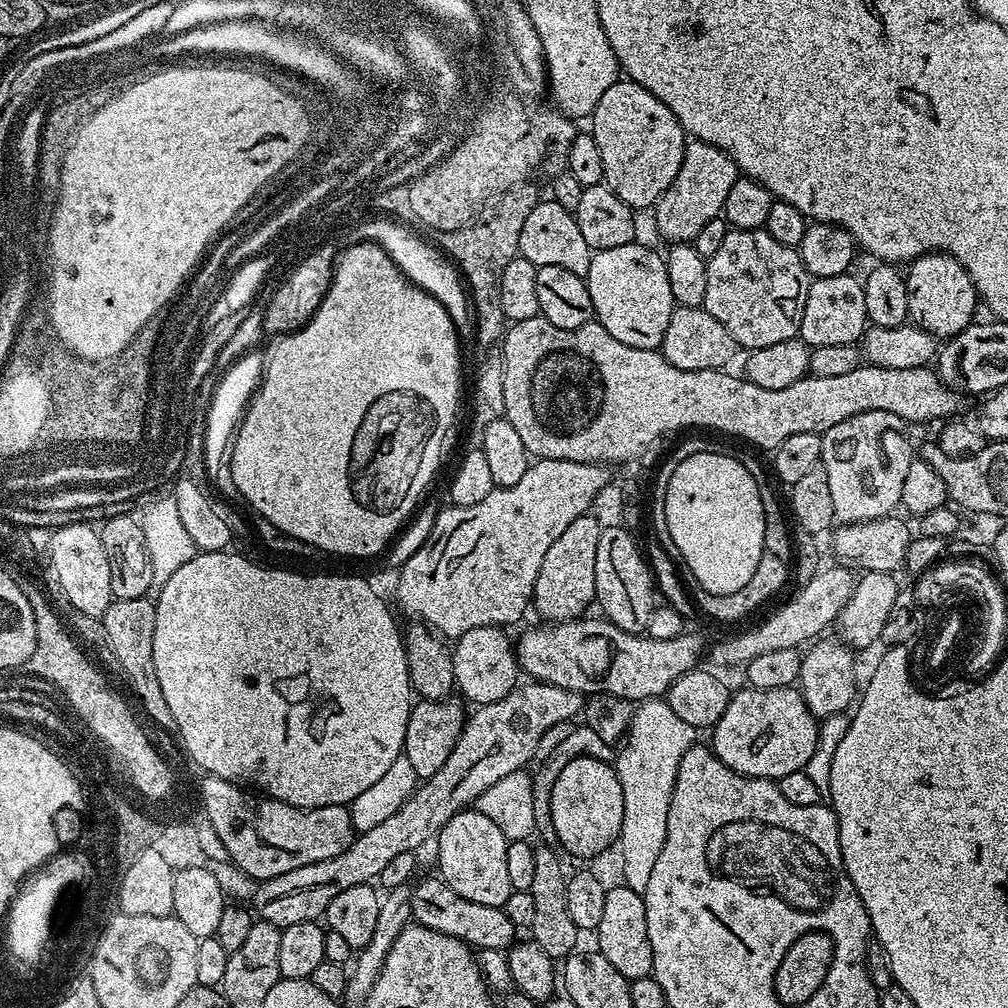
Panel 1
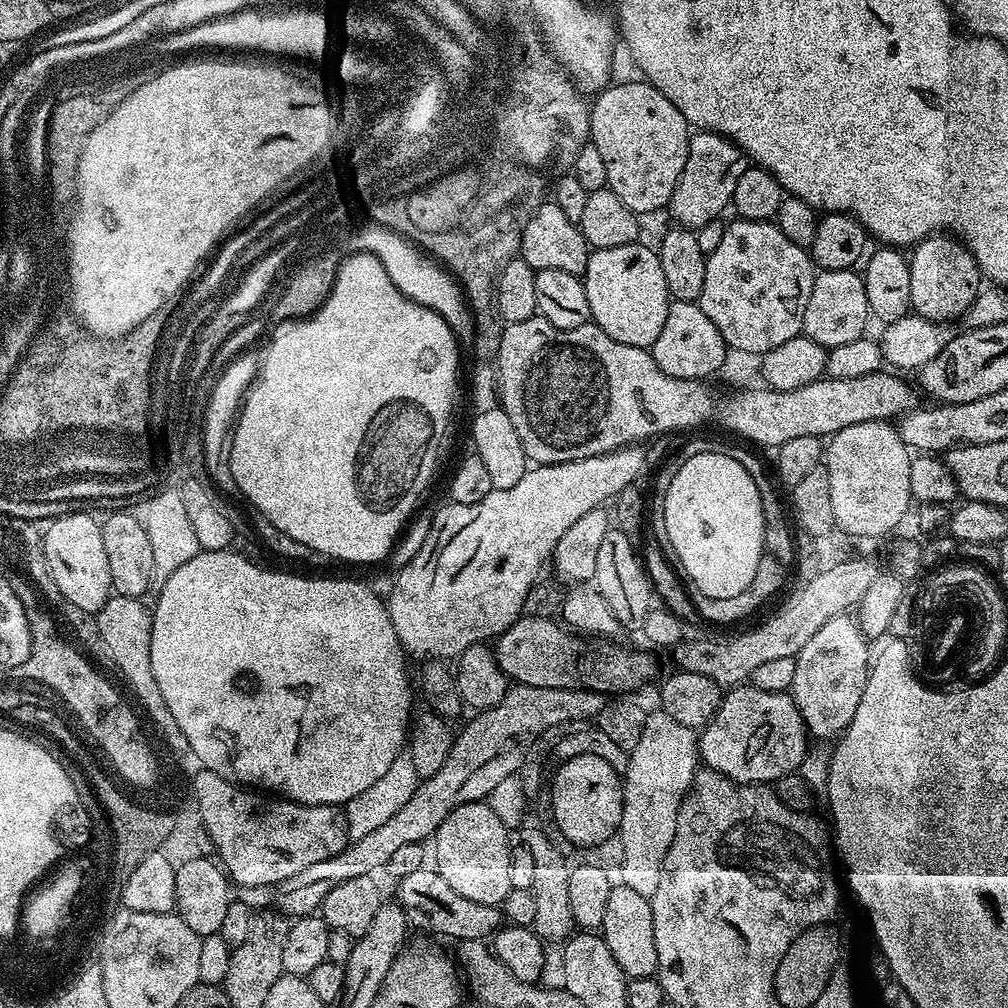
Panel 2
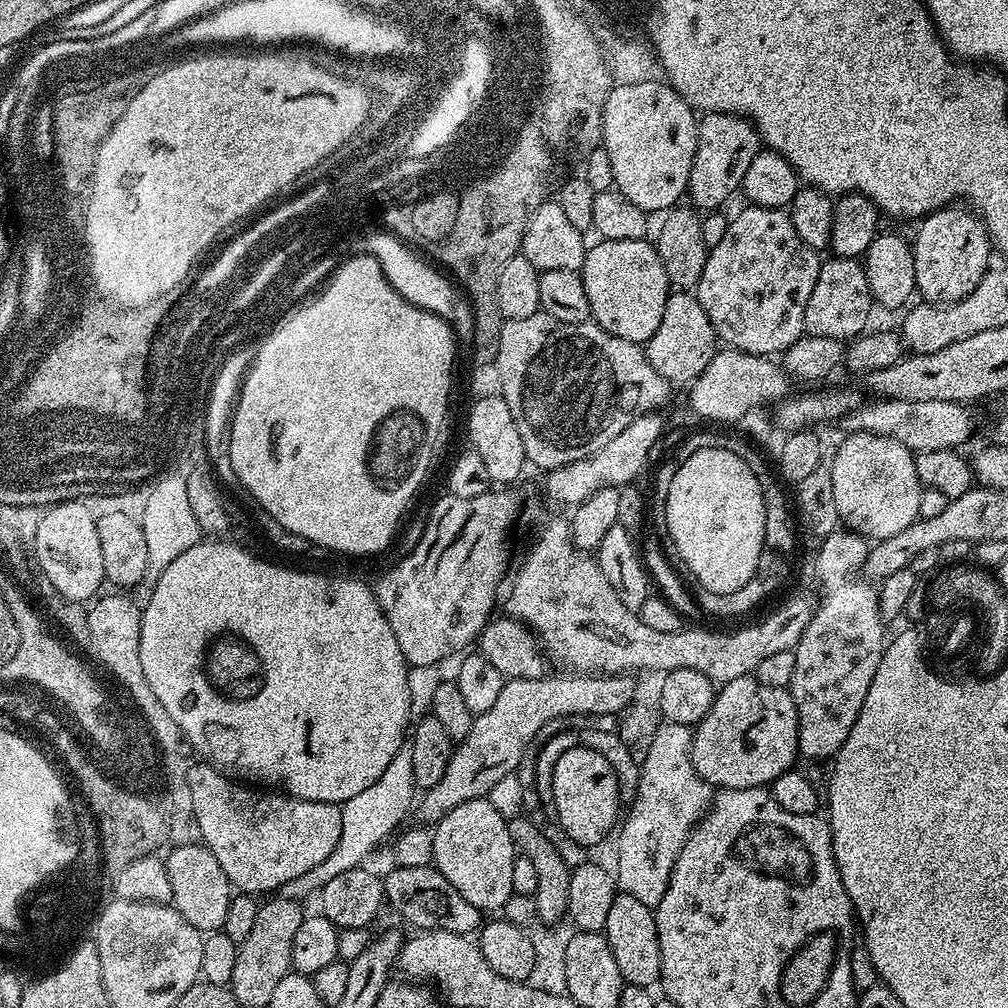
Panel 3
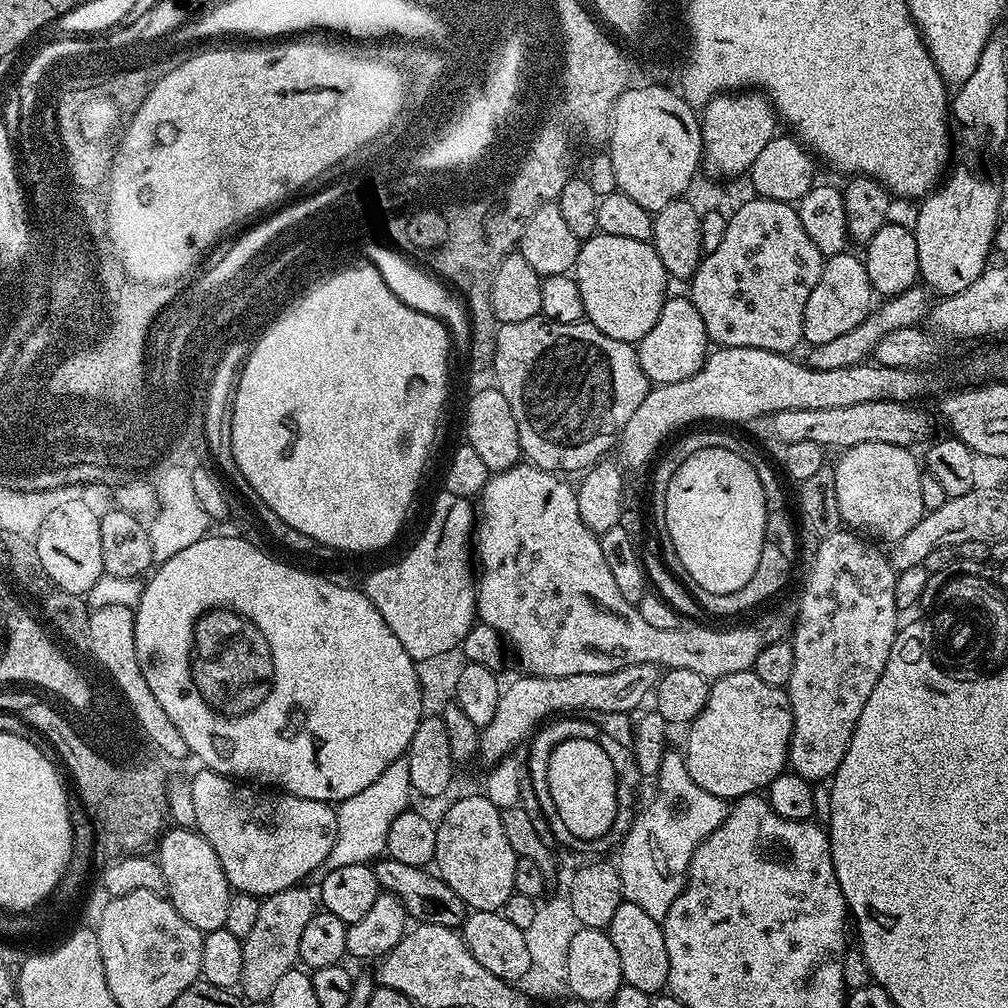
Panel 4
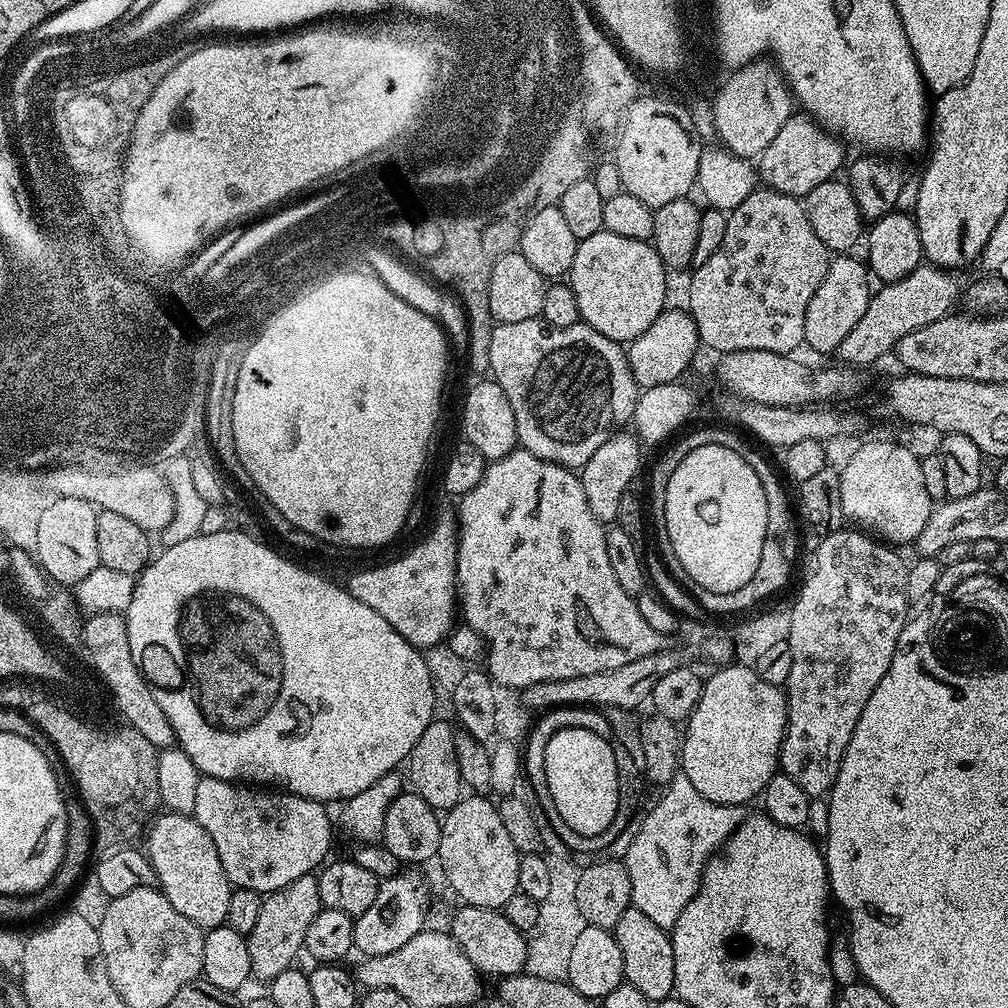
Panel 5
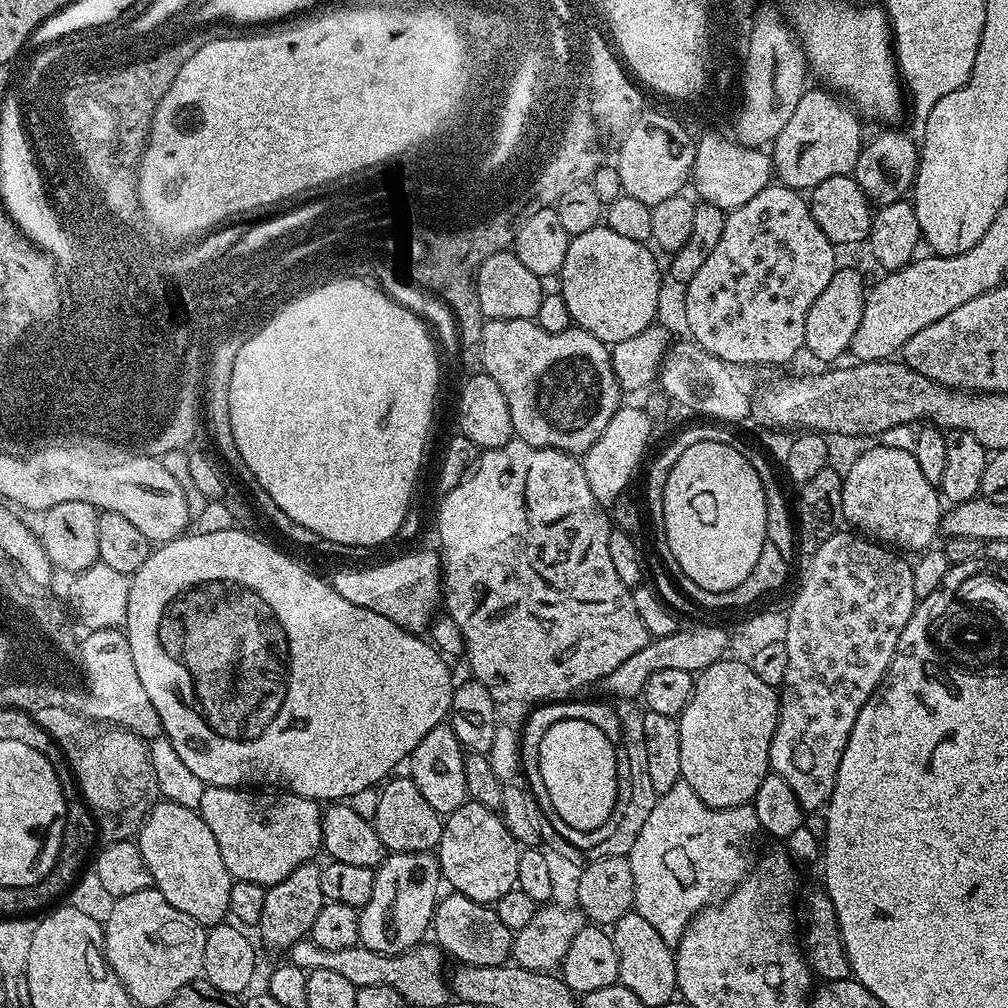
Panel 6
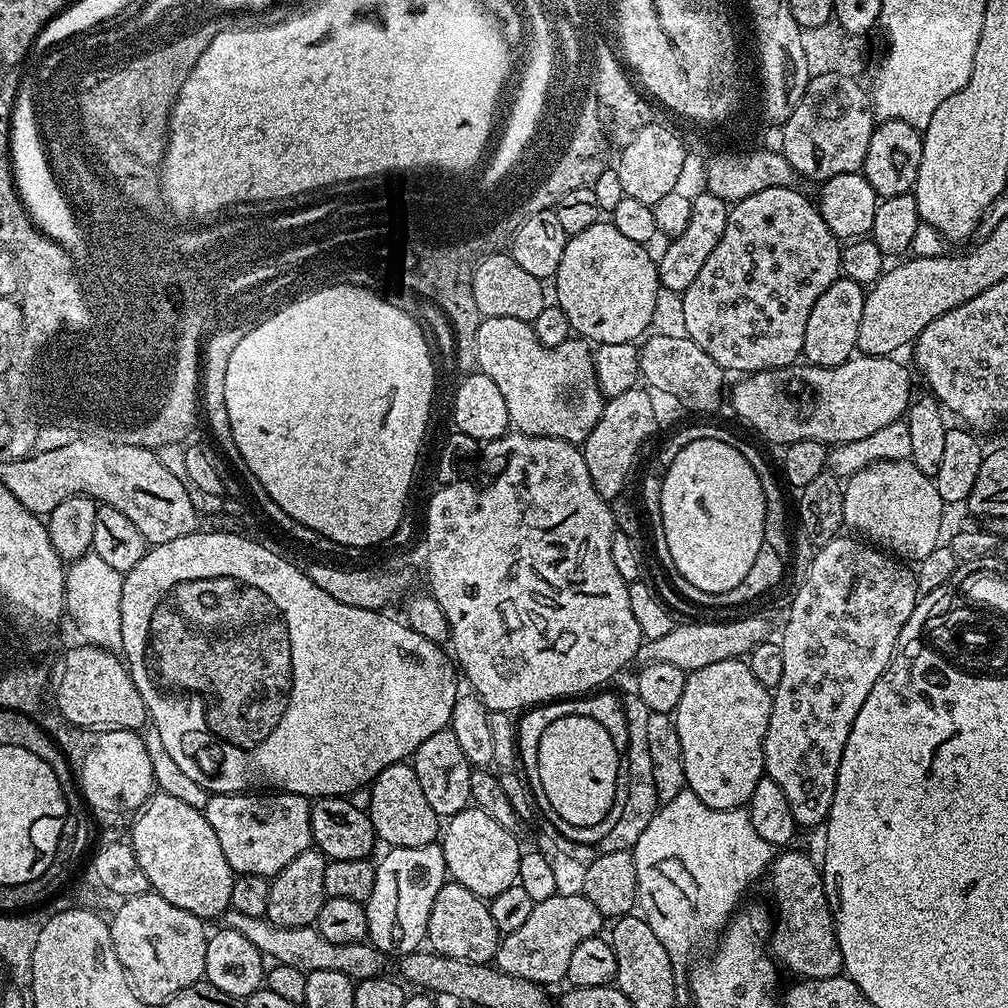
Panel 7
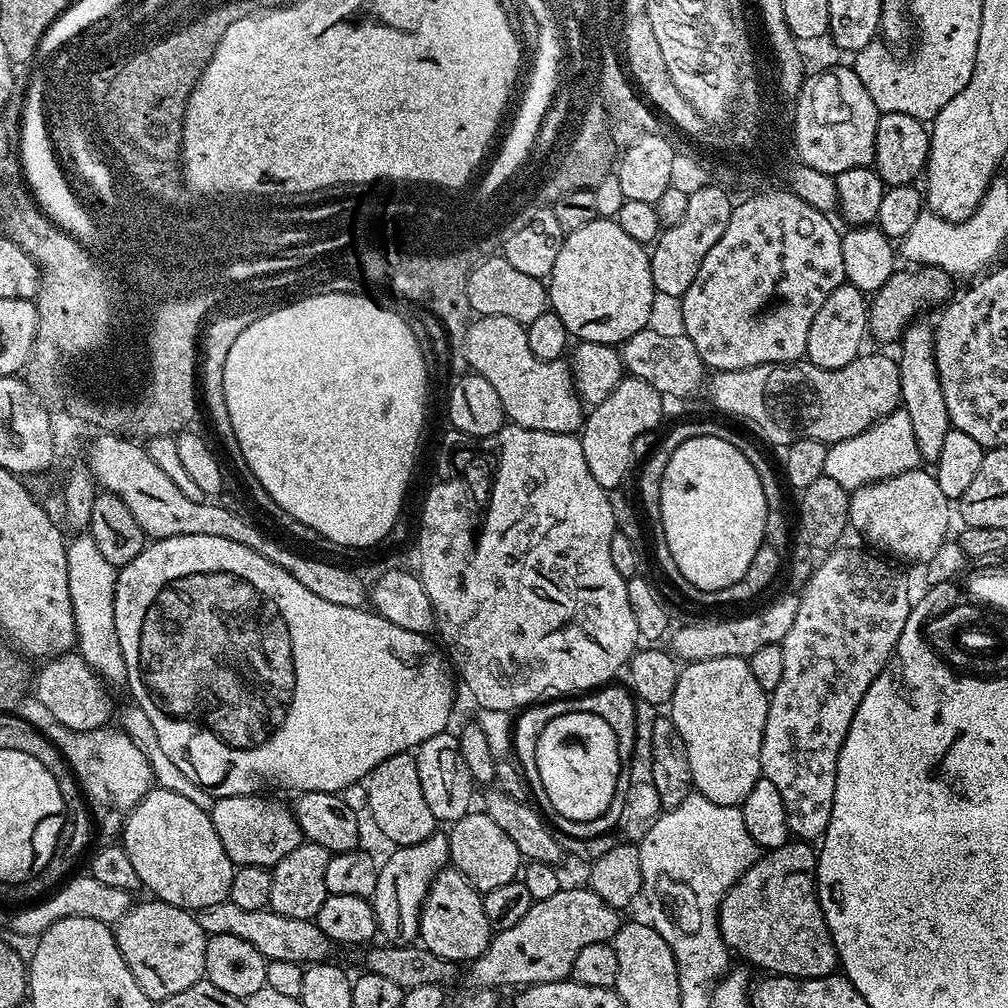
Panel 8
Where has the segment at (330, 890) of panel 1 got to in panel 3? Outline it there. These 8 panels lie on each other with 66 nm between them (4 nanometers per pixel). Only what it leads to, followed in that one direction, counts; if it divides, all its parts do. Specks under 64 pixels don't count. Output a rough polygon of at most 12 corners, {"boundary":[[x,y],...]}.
{"boundary":[[628,674],[505,679],[422,796],[441,820],[515,773],[550,718],[617,715]]}

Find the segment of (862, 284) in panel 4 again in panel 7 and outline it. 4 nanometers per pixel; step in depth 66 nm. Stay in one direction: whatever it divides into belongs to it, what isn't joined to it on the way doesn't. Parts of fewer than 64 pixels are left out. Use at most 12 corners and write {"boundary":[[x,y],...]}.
{"boundary":[[837,278],[806,321],[803,359],[823,368],[857,351],[865,285]]}

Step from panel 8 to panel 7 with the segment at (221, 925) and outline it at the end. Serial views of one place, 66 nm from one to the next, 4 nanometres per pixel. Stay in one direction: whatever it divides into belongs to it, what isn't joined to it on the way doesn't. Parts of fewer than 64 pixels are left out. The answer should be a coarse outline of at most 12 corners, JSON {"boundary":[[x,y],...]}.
{"boundary":[[231,910],[238,930],[269,961],[305,974],[338,970],[355,982],[385,971],[363,940],[330,942],[315,926],[278,928]]}

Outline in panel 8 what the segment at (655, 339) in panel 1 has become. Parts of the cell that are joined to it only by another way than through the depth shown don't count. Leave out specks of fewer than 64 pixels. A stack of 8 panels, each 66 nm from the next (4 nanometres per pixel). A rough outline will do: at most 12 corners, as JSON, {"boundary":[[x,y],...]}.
{"boundary":[[612,218],[564,237],[551,311],[623,345],[658,300],[649,249]]}

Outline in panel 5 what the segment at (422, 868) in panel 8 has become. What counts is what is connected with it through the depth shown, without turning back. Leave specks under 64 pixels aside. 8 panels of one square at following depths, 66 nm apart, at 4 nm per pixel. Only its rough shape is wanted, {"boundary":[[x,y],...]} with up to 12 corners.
{"boundary":[[381,879],[353,924],[355,951],[390,954],[423,931],[425,880]]}

